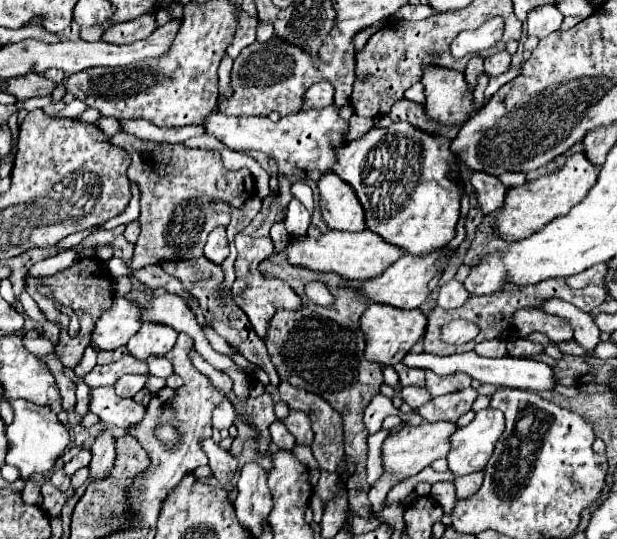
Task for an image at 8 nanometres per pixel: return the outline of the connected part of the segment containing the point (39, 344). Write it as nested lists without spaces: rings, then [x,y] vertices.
[[[23,337],[23,345],[38,358],[45,358],[48,354],[54,354],[54,358],[58,358],[54,350],[54,344],[48,339],[40,337],[29,340]]]

